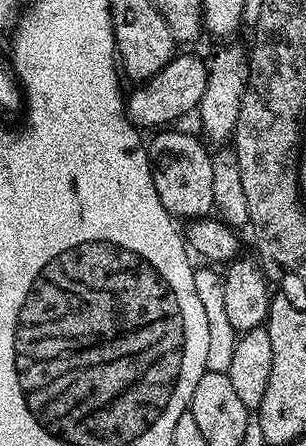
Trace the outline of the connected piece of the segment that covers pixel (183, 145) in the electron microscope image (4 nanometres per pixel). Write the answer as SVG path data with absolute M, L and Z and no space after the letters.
M164 128L153 133L152 143L146 146L158 200L177 220L209 217L215 204L213 155L208 155L207 148L194 135L176 129L180 128Z

